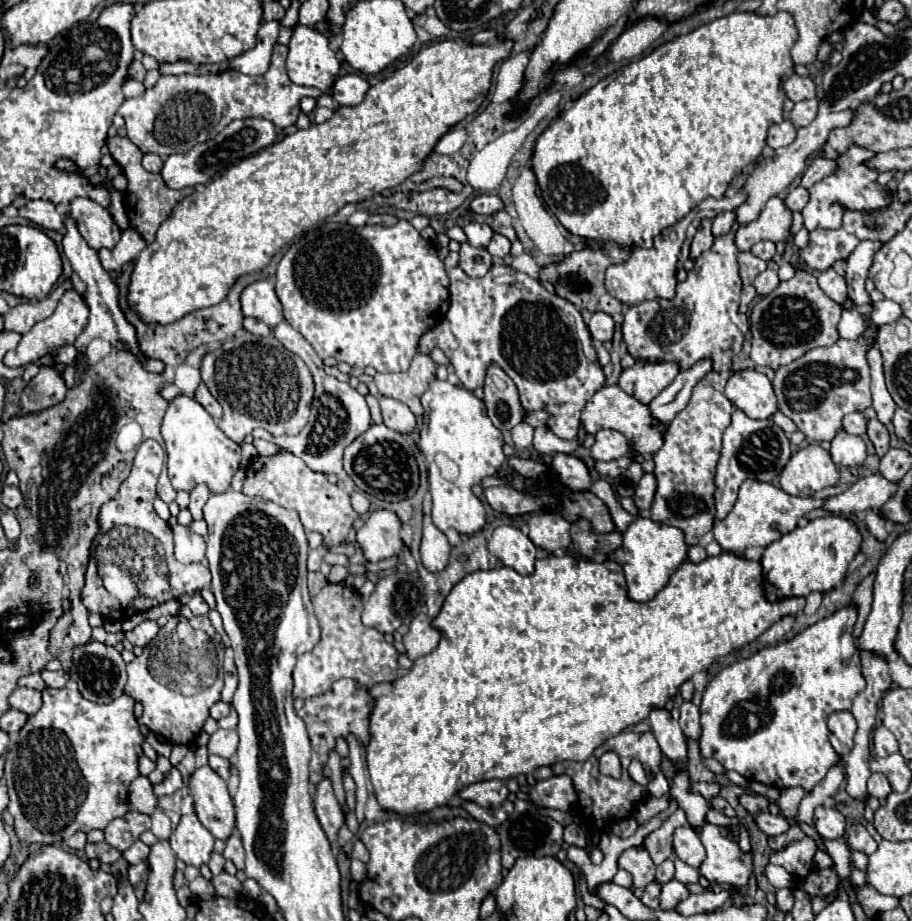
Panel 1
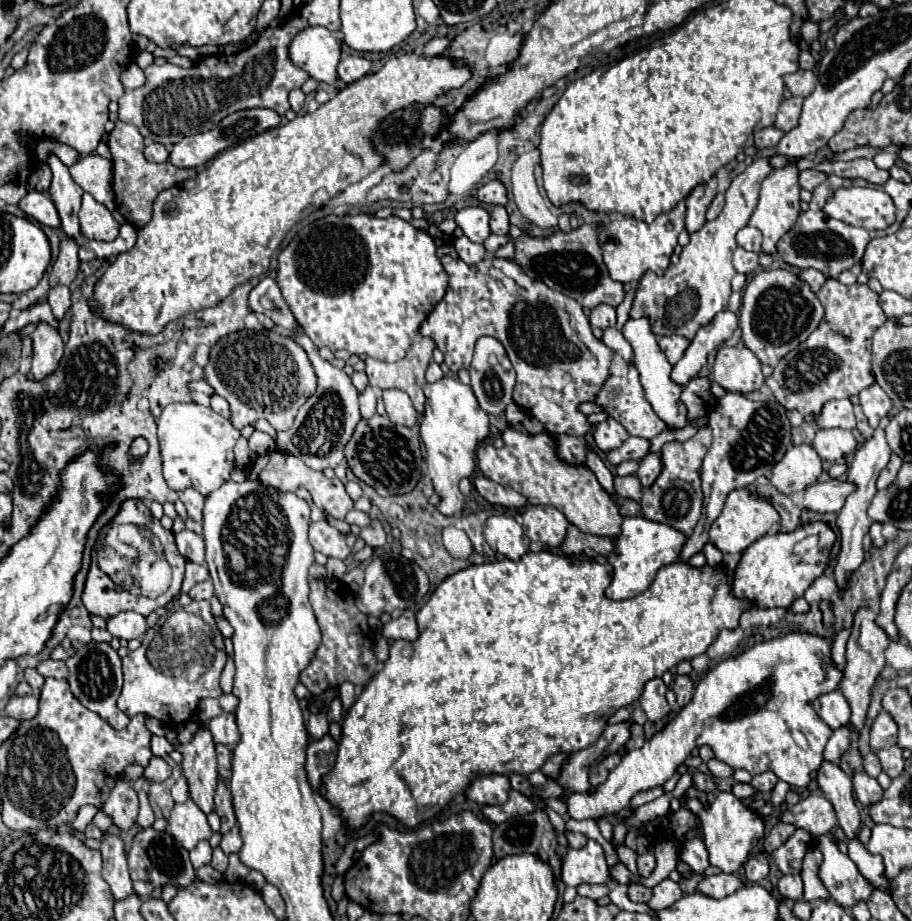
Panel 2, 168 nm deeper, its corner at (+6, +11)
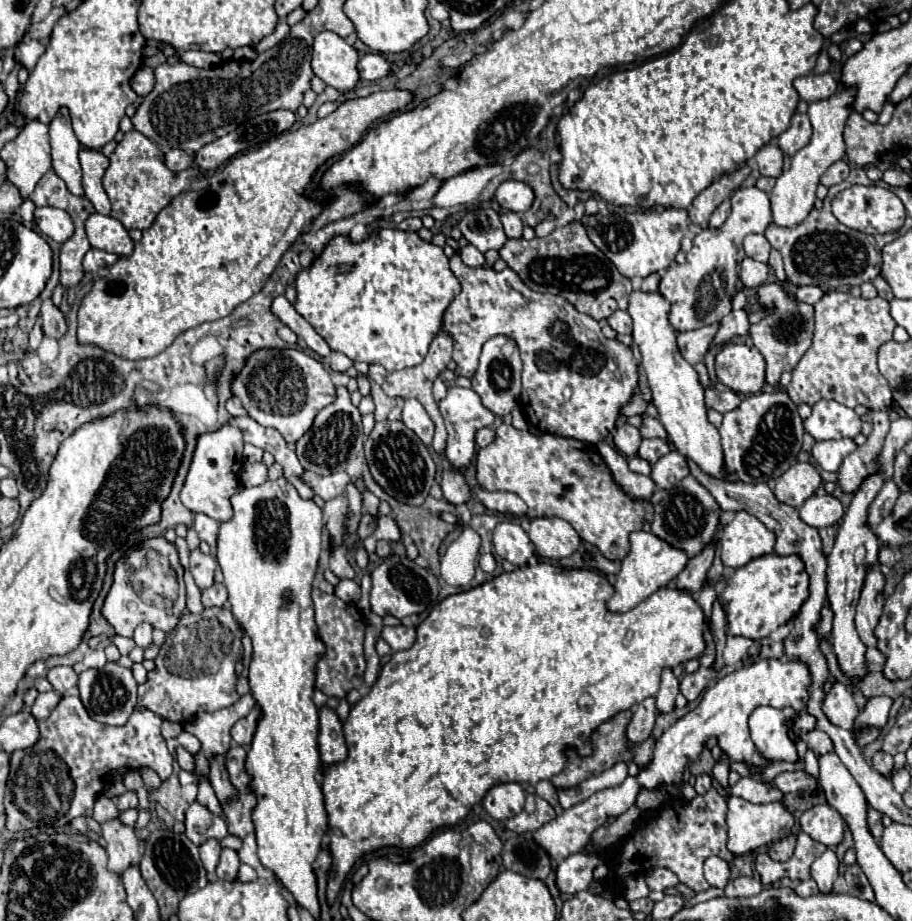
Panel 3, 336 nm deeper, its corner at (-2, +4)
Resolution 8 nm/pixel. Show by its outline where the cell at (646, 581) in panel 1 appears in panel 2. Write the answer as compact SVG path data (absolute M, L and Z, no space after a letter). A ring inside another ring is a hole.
M627 516L621 524L621 534L615 540L615 548L607 556L609 564L613 566L613 582L605 590L605 594L611 600L627 600L645 592L651 586L657 570L677 560L685 540L687 538L681 532L677 532L667 524L653 522L643 516Z

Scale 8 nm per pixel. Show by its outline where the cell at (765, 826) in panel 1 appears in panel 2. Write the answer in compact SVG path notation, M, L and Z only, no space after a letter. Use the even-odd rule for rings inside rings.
M811 794L805 800L797 802L795 806L787 808L781 814L781 822L805 828L813 836L821 836L837 826L837 816L831 802L825 796Z

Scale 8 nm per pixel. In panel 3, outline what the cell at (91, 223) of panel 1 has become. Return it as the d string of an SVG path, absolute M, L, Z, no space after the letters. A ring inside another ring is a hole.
M93 213L87 223L87 237L91 247L95 249L103 249L107 253L115 253L121 257L127 257L133 253L133 241L129 237L129 233L125 231L125 227L109 217L109 215L101 215L101 213Z

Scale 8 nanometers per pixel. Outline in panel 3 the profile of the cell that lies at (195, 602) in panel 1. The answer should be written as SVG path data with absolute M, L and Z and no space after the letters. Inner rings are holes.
M215 583L213 587L203 591L203 605L205 607L223 607L227 603L227 589L223 583Z

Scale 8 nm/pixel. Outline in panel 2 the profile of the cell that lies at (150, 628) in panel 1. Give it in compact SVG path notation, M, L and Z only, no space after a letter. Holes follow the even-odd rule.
M121 612L107 620L107 630L111 636L117 636L121 640L143 638L147 630L147 622L145 622L145 616L137 612Z

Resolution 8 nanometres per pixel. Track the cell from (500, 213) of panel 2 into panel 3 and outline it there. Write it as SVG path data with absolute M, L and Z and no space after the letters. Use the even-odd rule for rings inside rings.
M505 211L505 213L501 213L501 221L503 221L507 237L521 237L523 235L523 223L517 213Z

